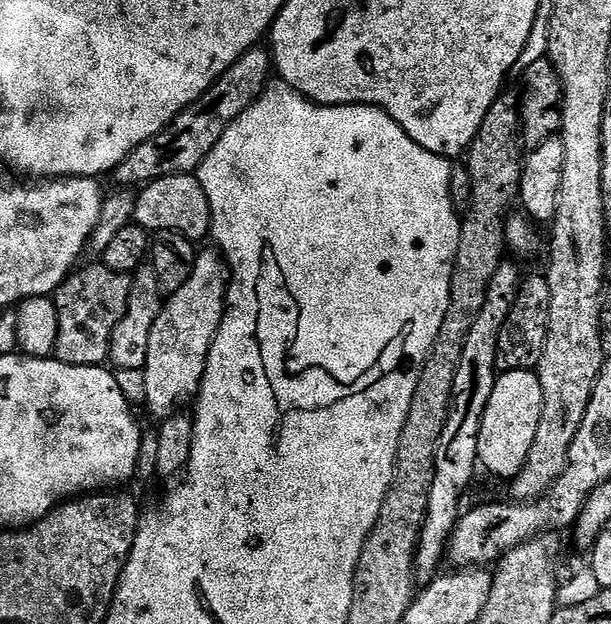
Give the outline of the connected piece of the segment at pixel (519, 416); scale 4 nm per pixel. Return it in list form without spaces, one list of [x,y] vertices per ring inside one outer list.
[[[535,370],[506,371],[497,378],[494,393],[490,393],[490,401],[486,405],[486,413],[482,417],[482,429],[478,437],[479,466],[484,467],[492,475],[517,475],[526,465],[526,457],[530,457],[530,445],[534,445],[534,433],[538,433],[538,421],[542,413],[542,385],[540,376]]]

